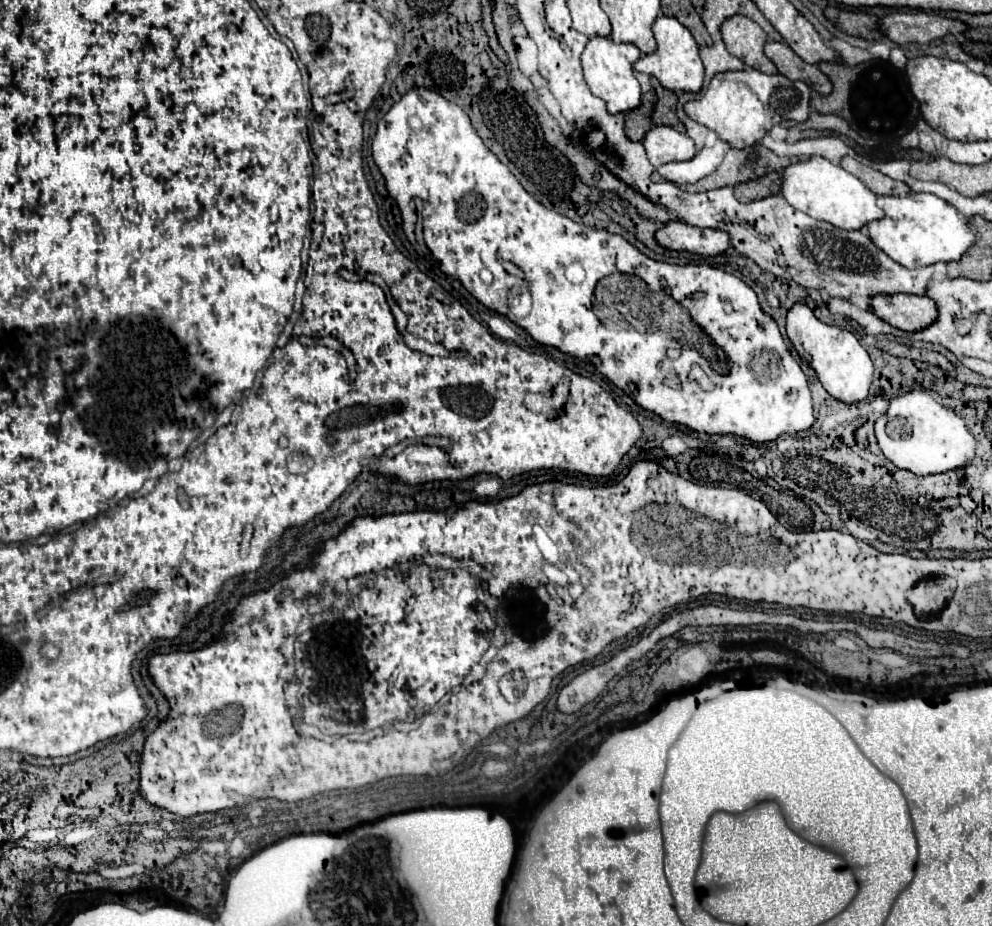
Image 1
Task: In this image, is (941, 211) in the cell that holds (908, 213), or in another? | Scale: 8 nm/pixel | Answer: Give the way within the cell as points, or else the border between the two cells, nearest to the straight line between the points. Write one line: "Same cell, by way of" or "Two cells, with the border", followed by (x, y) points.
Same cell, by way of (925, 213)

